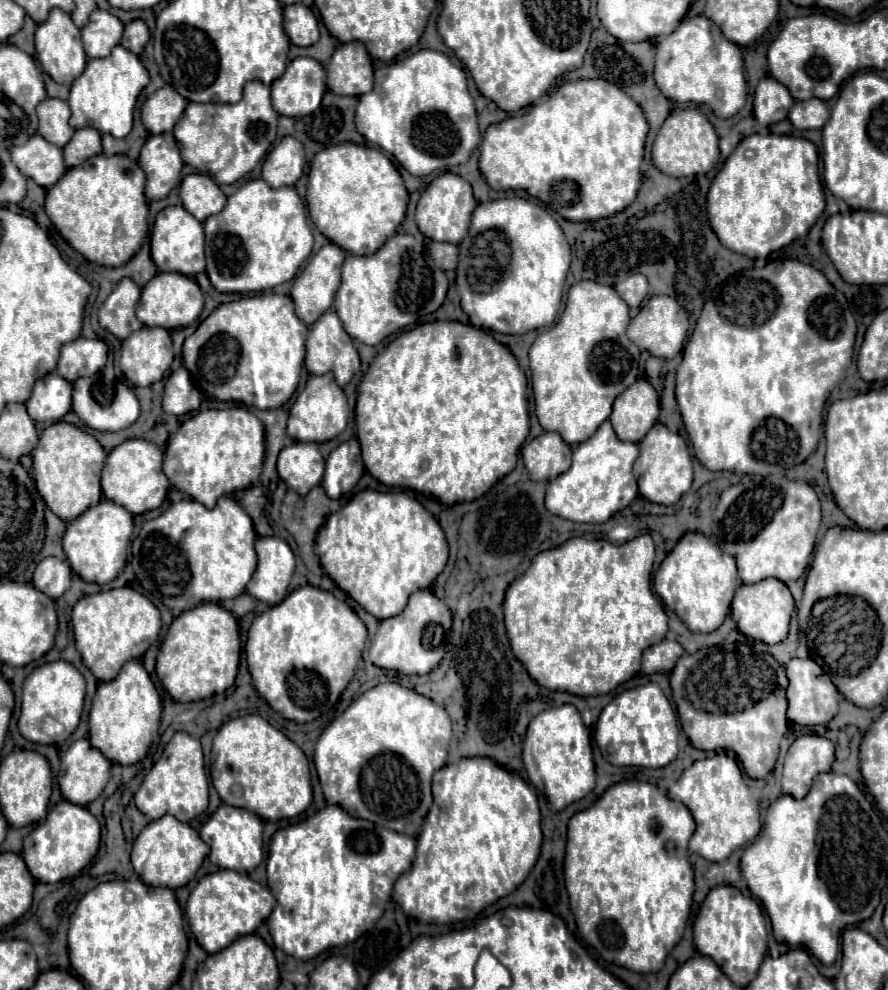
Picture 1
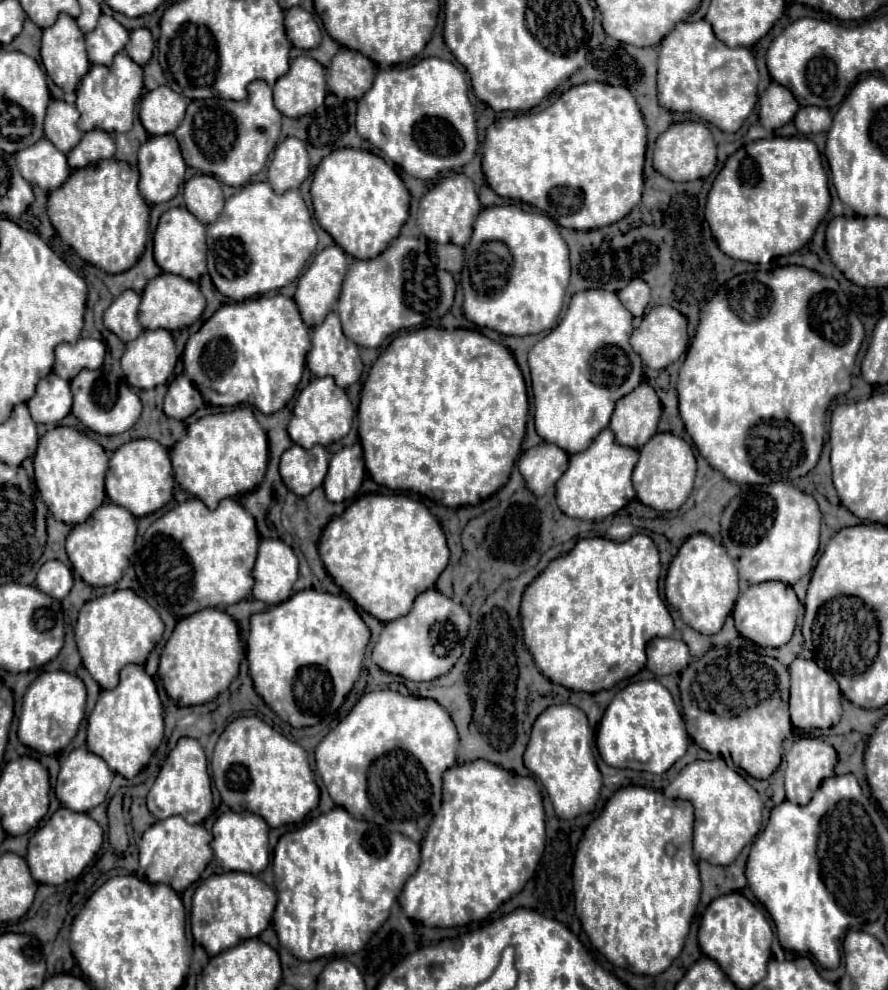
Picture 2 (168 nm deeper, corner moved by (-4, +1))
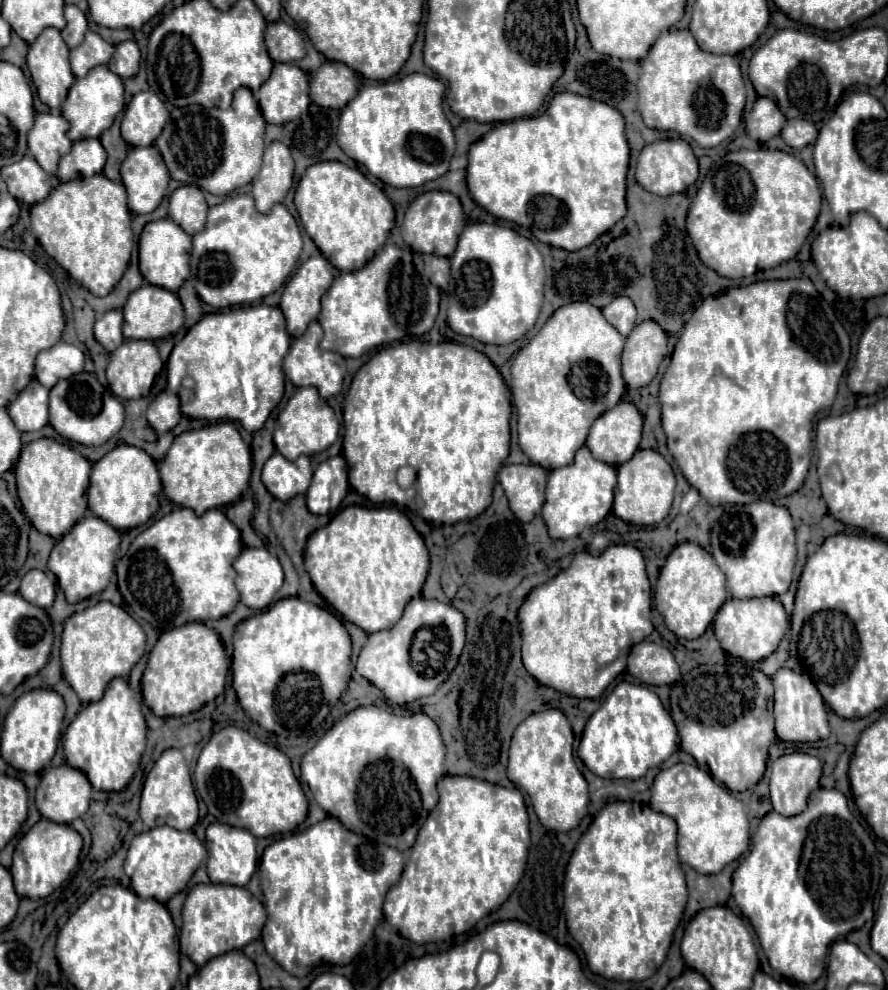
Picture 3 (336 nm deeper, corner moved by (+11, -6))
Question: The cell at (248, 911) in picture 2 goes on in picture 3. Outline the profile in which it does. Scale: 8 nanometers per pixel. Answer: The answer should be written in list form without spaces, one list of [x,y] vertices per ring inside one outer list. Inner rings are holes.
[[[196,885],[182,907],[180,951],[188,955],[198,967],[206,965],[212,957],[242,949],[260,937],[266,921],[264,905],[246,889],[236,885]]]

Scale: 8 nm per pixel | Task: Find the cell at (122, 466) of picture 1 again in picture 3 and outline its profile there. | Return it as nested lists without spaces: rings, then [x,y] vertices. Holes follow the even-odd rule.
[[[118,445],[108,451],[98,463],[92,467],[90,487],[88,487],[88,503],[90,511],[108,521],[118,531],[126,531],[138,525],[144,525],[158,511],[158,497],[162,485],[154,459],[132,445]]]

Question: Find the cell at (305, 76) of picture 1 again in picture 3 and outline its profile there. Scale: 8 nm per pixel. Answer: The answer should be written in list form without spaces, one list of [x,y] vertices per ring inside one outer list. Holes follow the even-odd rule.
[[[294,63],[274,65],[270,79],[254,92],[254,98],[266,123],[294,121],[310,106],[308,75]]]

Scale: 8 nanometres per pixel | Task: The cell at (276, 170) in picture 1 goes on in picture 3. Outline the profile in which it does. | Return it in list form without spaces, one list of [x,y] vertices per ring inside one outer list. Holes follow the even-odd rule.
[[[274,141],[266,147],[260,173],[252,181],[256,209],[268,213],[272,205],[282,203],[294,183],[294,159],[286,145]]]

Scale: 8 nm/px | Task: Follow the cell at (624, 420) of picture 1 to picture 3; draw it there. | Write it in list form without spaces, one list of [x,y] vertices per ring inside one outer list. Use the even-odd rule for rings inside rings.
[[[620,401],[616,407],[602,413],[586,439],[588,449],[596,459],[610,465],[622,465],[632,459],[640,445],[642,415],[630,401]]]

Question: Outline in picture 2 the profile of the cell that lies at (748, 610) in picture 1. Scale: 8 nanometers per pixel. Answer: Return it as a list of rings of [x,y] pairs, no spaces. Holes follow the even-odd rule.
[[[763,582],[759,586],[749,586],[735,602],[733,618],[739,634],[763,648],[779,648],[785,646],[795,630],[799,600],[791,586],[783,582]]]

